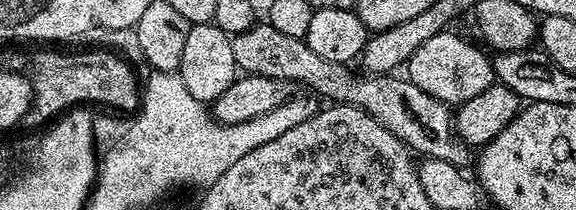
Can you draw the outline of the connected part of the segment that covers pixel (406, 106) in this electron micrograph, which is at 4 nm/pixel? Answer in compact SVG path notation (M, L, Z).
M267 21L257 22L256 26L246 29L246 33L231 36L231 41L234 49L234 61L243 74L261 75L271 79L287 79L293 85L301 83L306 87L304 89L311 89L317 96L324 99L326 97L333 104L345 103L351 107L361 107L367 115L377 119L386 129L390 129L390 133L397 135L404 142L404 146L415 152L417 156L441 159L453 163L454 166L461 169L467 168L467 163L469 166L470 148L456 134L453 108L449 104L438 101L438 97L430 97L430 93L418 89L418 85L411 83L408 78L400 76L399 79L399 74L396 73L390 75L359 73L360 75L355 75L349 64L331 63L326 61L326 57L318 57L318 53L314 53L314 49L310 49L310 45L304 40L298 37L286 37L286 33L278 33L278 29L274 29Z

